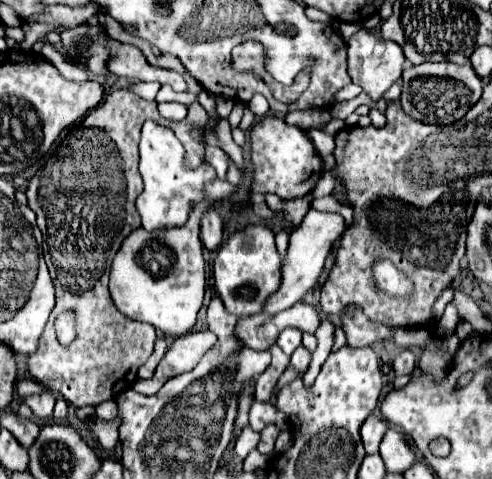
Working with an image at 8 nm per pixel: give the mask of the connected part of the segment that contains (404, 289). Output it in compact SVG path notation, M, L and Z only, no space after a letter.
M377 260L373 266L373 274L375 274L375 282L381 290L385 290L387 294L393 296L409 296L411 294L411 280L407 280L407 276L403 276L389 260Z

